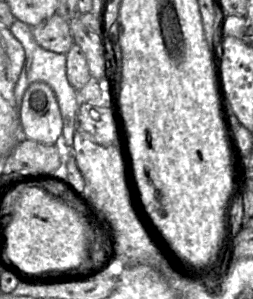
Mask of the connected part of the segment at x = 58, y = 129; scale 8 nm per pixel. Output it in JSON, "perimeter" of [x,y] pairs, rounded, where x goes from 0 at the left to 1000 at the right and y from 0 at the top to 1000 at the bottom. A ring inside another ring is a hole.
{"perimeter":[[[134,274],[103,298],[79,361],[87,455],[190,485],[245,472],[249,405],[206,294],[174,274]]]}

